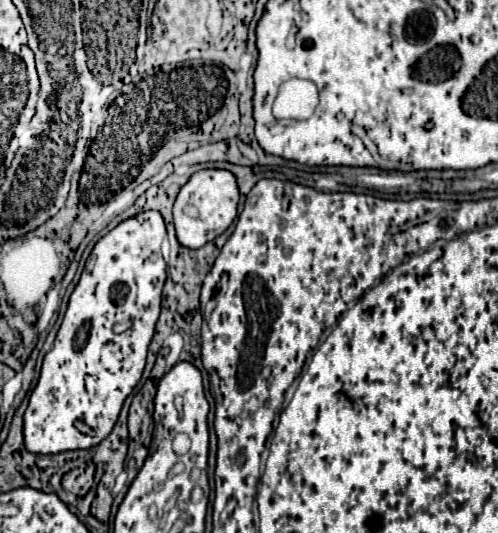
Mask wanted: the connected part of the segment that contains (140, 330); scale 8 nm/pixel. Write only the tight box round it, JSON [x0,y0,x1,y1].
[23,211,167,455]

